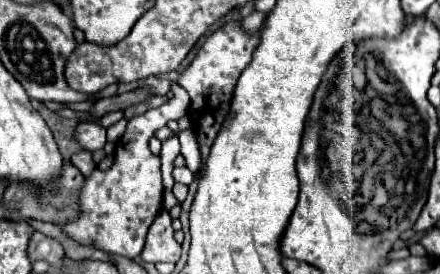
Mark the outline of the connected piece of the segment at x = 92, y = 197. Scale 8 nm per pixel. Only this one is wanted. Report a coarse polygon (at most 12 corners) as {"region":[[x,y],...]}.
{"region":[[189,96],[129,120],[109,170],[79,190],[71,240],[135,258],[161,212],[149,138],[187,114]]}

